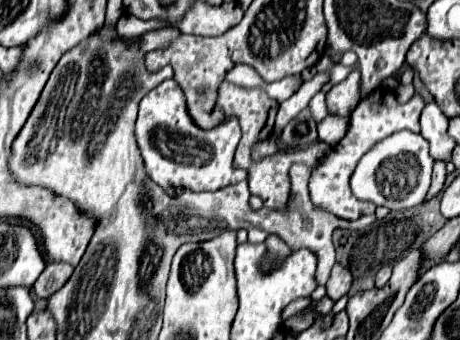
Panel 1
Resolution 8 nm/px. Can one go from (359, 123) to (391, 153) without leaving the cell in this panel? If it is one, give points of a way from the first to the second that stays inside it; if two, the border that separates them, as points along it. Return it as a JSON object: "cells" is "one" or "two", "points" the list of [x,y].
{"cells":"two","points":[[377,207],[373,202],[358,200],[352,194],[350,180],[358,162],[378,144]]}

